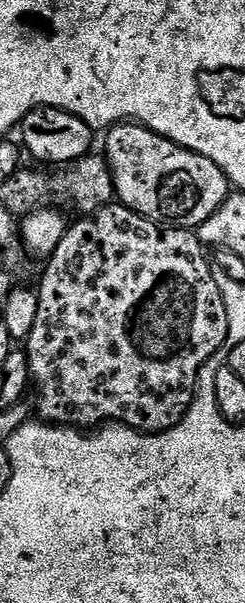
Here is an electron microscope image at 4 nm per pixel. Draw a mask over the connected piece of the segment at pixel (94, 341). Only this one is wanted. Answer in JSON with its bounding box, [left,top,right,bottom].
[24,204,228,434]

